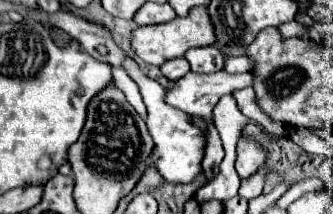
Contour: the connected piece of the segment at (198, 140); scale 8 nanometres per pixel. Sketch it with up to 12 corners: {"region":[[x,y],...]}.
{"region":[[131,57],[121,67],[139,85],[155,141],[149,165],[167,181],[201,171],[203,135]]}

